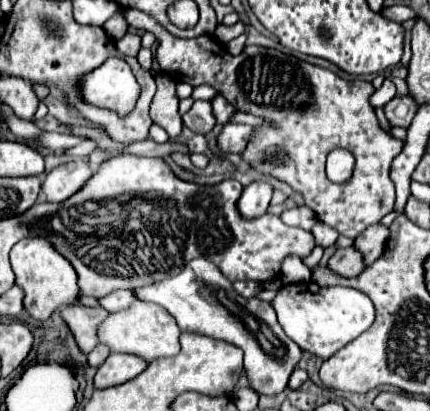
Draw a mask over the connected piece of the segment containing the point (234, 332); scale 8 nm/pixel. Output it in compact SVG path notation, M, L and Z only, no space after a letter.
M195 259L187 263L179 275L137 289L137 297L141 301L159 303L161 307L165 307L175 317L181 331L201 333L229 341L233 345L241 345L241 349L245 351L245 369L249 383L259 395L277 395L287 389L289 375L301 359L299 345L295 345L283 333L275 317L275 309L269 301L259 299L259 309L255 305L253 315L249 309L249 301L235 293L231 283L219 273L219 269L215 269L215 265L211 265L211 261Z

